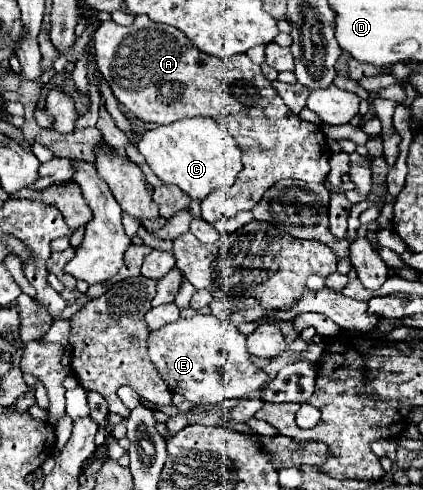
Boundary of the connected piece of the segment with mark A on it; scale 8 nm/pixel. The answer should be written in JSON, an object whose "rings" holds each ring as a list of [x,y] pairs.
{"rings":[[[134,16],[134,22],[130,26],[118,26],[112,20],[100,24],[100,28],[94,32],[94,60],[102,78],[112,88],[116,100],[124,104],[130,112],[134,112],[140,120],[150,124],[172,124],[182,118],[206,116],[214,118],[236,140],[238,148],[242,150],[244,168],[240,170],[232,188],[220,192],[216,198],[214,194],[210,194],[200,204],[202,218],[210,224],[224,216],[230,218],[238,212],[252,210],[260,202],[262,194],[278,180],[294,178],[304,182],[324,182],[330,172],[332,152],[328,152],[328,144],[320,128],[294,116],[282,102],[278,92],[272,88],[272,84],[264,78],[260,66],[254,64],[246,54],[232,56],[230,60],[206,56],[196,48],[190,48],[186,36],[182,36],[182,32],[178,32],[176,28],[154,24],[148,16]]]}

